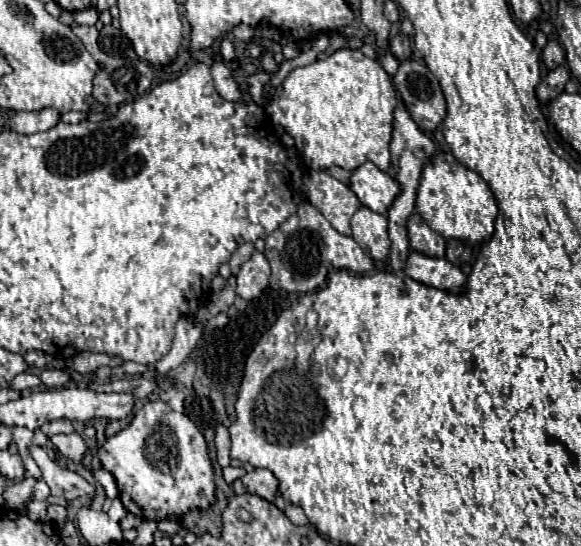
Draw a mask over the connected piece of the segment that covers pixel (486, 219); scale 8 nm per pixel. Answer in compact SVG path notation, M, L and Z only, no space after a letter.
M451 153L449 159L433 157L421 173L417 189L417 211L445 239L461 239L467 245L489 241L495 231L495 217L499 213L489 185L471 169L461 165Z

